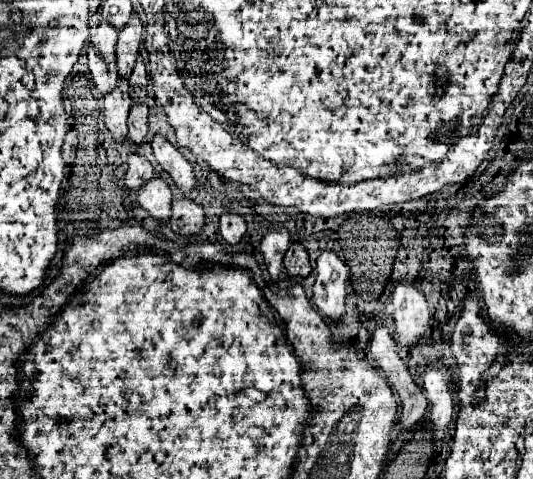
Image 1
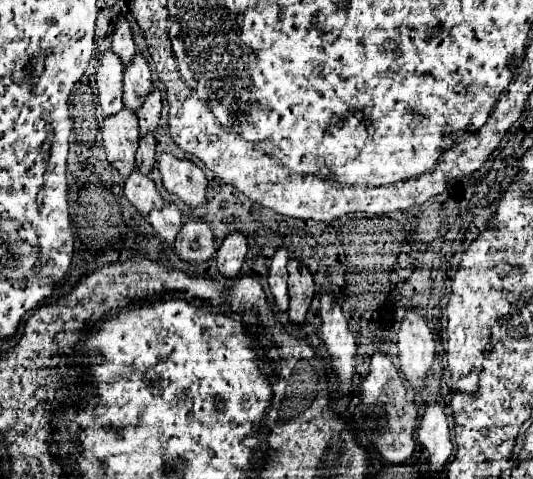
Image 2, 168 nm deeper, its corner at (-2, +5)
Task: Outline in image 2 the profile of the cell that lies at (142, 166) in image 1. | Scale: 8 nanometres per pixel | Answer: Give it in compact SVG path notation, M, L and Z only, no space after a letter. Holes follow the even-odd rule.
M133 171L129 175L129 179L123 187L123 193L125 193L127 201L131 205L135 205L135 209L143 217L147 217L153 209L163 209L163 205L165 205L165 201L161 199L155 183L147 175L137 173L137 171Z

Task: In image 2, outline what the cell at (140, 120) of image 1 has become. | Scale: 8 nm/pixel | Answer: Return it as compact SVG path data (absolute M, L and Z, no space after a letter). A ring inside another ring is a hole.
M147 133L145 137L139 139L139 149L137 149L135 163L137 163L137 171L141 171L145 175L151 173L151 169L155 167L157 153L155 153L155 137L153 137L153 133Z

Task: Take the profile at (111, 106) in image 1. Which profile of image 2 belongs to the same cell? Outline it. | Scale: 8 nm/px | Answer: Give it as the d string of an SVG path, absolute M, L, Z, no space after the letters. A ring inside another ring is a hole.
M121 109L117 115L103 121L103 145L107 161L127 179L133 171L135 151L139 145L139 125L135 113Z

